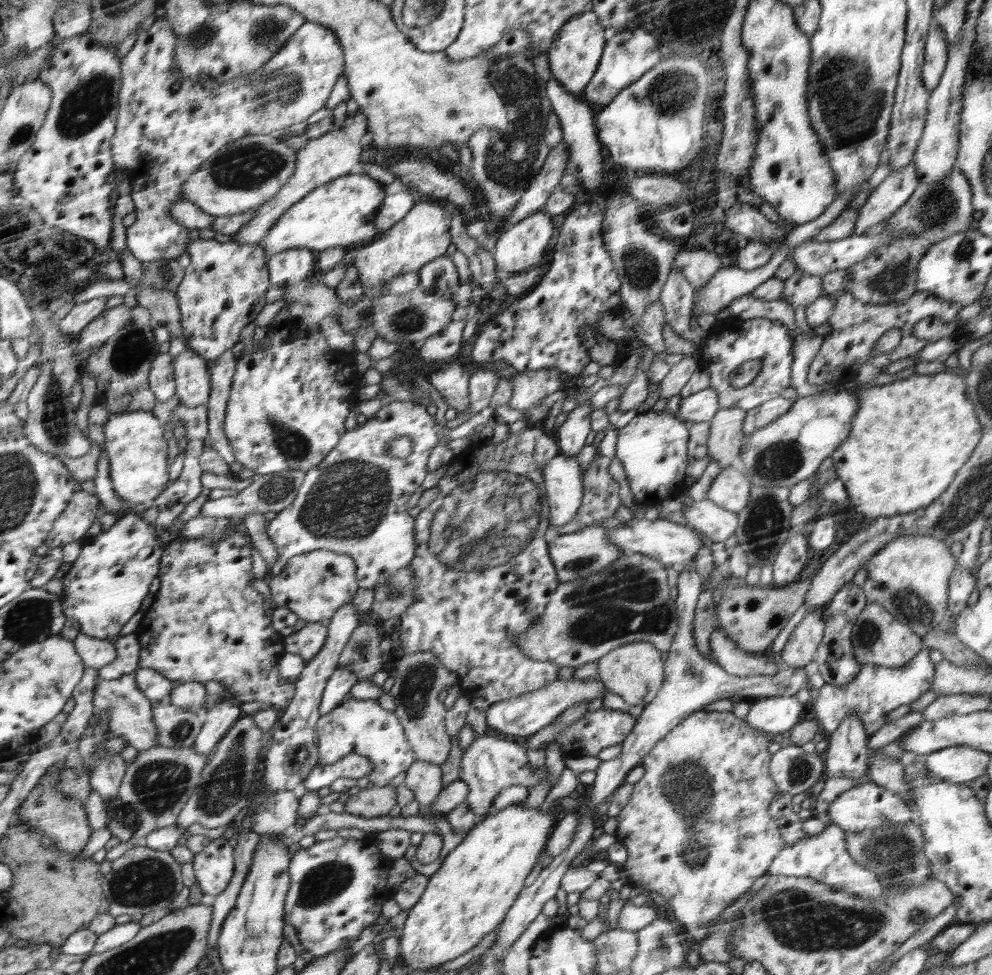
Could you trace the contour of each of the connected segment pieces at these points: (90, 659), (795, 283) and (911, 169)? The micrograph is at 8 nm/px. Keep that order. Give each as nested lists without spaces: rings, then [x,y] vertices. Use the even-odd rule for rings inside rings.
[[[80,634],[75,640],[79,654],[83,657],[87,669],[98,670],[110,666],[118,660],[120,652],[115,641],[104,640]]]
[[[796,269],[784,281],[784,291],[781,298],[786,300],[794,311],[796,308],[806,308],[823,294],[823,276],[808,274]]]
[[[912,161],[901,172],[890,174],[868,196],[866,203],[859,208],[860,216],[856,219],[854,235],[862,235],[862,232],[866,232],[870,226],[890,218],[911,198],[919,184],[914,163]]]

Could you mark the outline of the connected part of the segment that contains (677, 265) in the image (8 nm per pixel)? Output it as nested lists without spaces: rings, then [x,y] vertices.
[[[680,250],[672,261],[672,270],[682,272],[696,289],[706,285],[718,272],[719,267],[722,267],[722,264],[718,264],[718,256],[706,250]]]

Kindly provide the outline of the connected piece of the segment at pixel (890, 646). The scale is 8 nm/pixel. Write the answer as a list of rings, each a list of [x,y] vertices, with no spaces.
[[[868,603],[856,618],[851,632],[855,660],[861,666],[874,664],[887,668],[901,668],[924,650],[922,637],[900,622],[884,606]]]

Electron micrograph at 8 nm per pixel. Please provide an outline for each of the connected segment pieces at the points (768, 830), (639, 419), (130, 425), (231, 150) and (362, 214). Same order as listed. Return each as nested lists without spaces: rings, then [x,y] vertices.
[[[700,709],[698,712],[690,714],[686,720],[683,720],[676,728],[668,732],[642,758],[641,765],[644,767],[644,776],[634,784],[630,802],[615,816],[618,825],[614,836],[618,842],[624,845],[628,854],[624,863],[617,864],[620,871],[627,872],[626,882],[632,886],[642,886],[642,888],[645,888],[646,894],[654,891],[662,895],[674,911],[676,920],[686,926],[686,936],[696,941],[702,942],[702,938],[706,938],[710,922],[718,916],[718,912],[722,912],[732,898],[740,896],[740,892],[746,892],[754,884],[756,878],[762,878],[762,874],[774,862],[775,856],[786,846],[785,842],[782,842],[782,836],[778,834],[776,822],[768,814],[768,808],[779,790],[775,780],[772,780],[770,774],[768,774],[768,764],[771,764],[770,754],[766,750],[768,744],[770,744],[770,740],[768,740],[767,733],[752,728],[746,720],[736,717],[732,712],[707,712]]]
[[[649,409],[644,413],[637,414],[626,426],[618,428],[615,456],[620,459],[636,504],[660,508],[662,499],[670,498],[680,489],[688,466],[687,444],[688,428],[684,421],[668,410],[656,411]]]
[[[153,411],[118,412],[104,425],[104,449],[111,460],[111,477],[116,492],[129,504],[148,504],[160,498],[170,476],[170,450],[165,424]]]
[[[246,135],[212,155],[200,171],[183,185],[186,199],[212,215],[248,216],[275,198],[294,175],[297,151],[270,135]]]
[[[361,170],[349,176],[332,180],[323,187],[316,187],[311,194],[292,206],[268,231],[262,240],[264,254],[274,256],[290,248],[308,248],[321,251],[333,246],[351,248],[363,246],[377,238],[380,230],[375,226],[375,218],[386,197],[386,190],[378,182]]]

